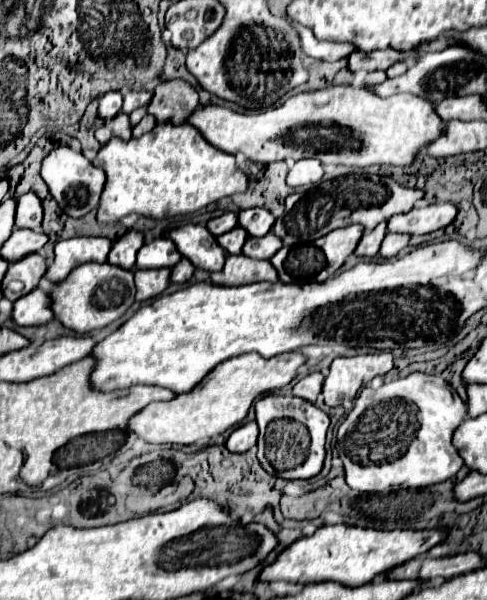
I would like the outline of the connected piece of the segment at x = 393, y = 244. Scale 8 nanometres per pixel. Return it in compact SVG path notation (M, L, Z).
M387 233L387 239L383 241L383 247L381 247L381 257L385 259L391 259L391 257L397 257L401 249L405 249L409 245L409 235L399 235L399 233Z

